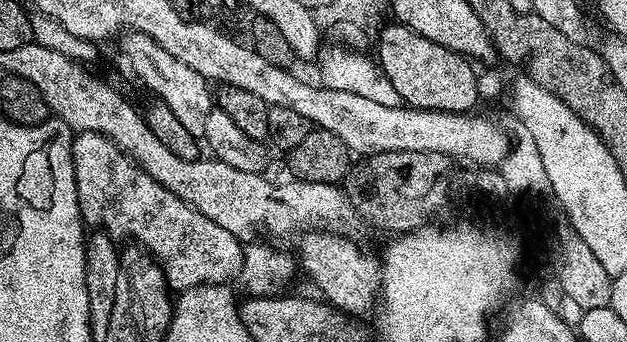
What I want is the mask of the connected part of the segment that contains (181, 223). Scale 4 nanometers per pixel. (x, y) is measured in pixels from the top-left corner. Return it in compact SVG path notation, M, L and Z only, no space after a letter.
M85 132L84 134L76 133L71 144L71 155L73 156L73 168L75 169L75 179L77 180L77 200L79 201L79 211L83 217L84 223L91 228L102 228L106 233L110 234L116 240L122 238L134 239L142 249L148 251L152 258L163 267L163 273L167 276L167 285L172 291L182 292L192 290L195 286L214 286L216 284L227 284L232 280L238 279L243 268L243 251L244 243L233 236L233 232L225 232L225 228L221 228L221 224L213 224L213 220L209 220L209 216L201 216L201 212L197 212L197 208L193 208L189 204L185 204L185 200L181 200L177 196L173 196L173 192L169 192L169 188L165 188L161 184L157 184L157 180L153 180L153 176L149 176L149 172L145 172L132 158L121 148L117 148L117 144L113 144L113 140L109 140L105 136L101 136L97 132Z

